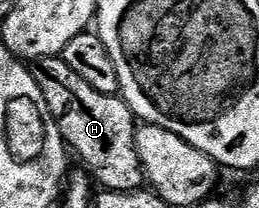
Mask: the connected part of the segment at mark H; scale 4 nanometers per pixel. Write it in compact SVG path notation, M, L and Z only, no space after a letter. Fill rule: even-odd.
M60 57L52 59L33 60L30 67L32 77L36 85L40 85L40 93L44 93L44 101L48 101L48 109L56 121L56 125L62 134L62 140L66 142L67 148L74 151L82 158L81 166L88 172L91 180L95 184L99 183L99 188L107 191L140 191L146 183L146 174L142 168L142 162L136 149L136 116L126 104L125 99L118 95L99 93L97 89L92 89L84 77L72 73L68 65Z

